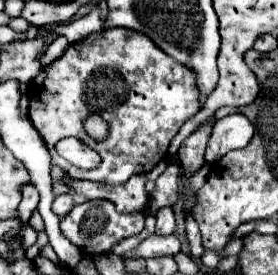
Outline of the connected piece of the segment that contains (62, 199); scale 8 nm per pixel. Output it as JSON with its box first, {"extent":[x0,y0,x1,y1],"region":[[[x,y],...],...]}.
{"extent":[52,195,72,217],"region":[[[60,195],[60,197],[56,197],[52,209],[54,209],[54,213],[58,213],[58,217],[68,215],[70,209],[72,209],[72,197],[70,197],[70,195]]]}

